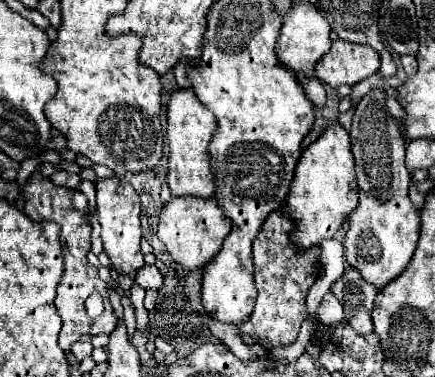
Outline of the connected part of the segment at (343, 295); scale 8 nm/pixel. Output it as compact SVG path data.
M348 269L334 285L332 285L334 295L344 307L346 323L358 333L358 335L368 335L372 329L372 307L378 289L364 279L360 279L358 271Z

